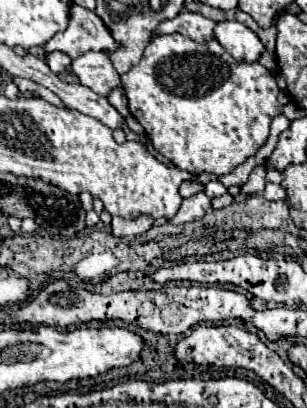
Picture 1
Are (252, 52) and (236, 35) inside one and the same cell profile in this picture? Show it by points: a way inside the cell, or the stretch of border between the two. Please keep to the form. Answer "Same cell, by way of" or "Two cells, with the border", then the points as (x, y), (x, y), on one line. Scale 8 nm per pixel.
Same cell, by way of (252, 49)

